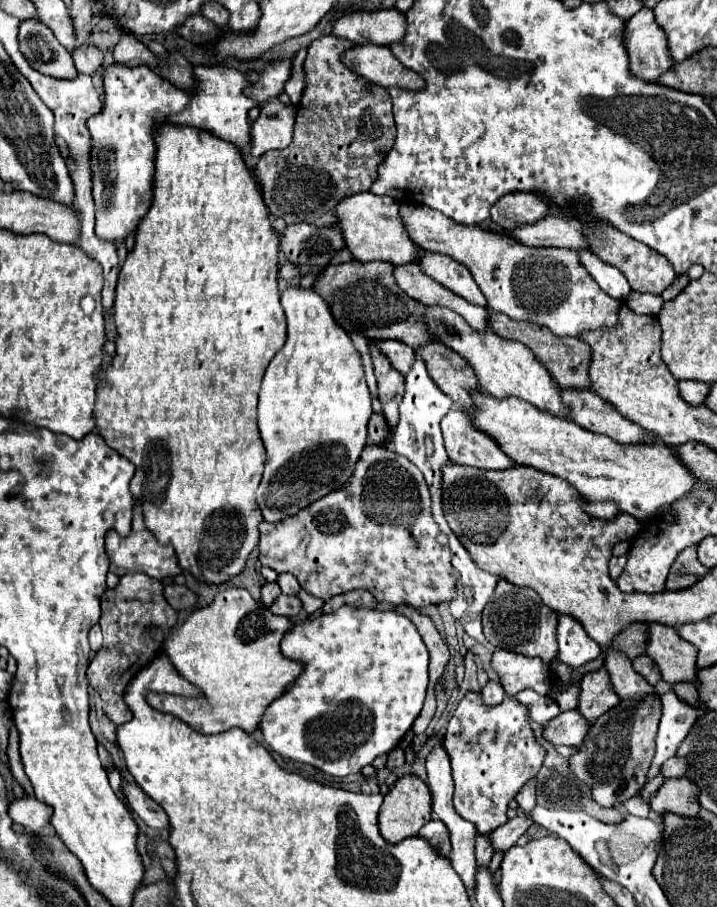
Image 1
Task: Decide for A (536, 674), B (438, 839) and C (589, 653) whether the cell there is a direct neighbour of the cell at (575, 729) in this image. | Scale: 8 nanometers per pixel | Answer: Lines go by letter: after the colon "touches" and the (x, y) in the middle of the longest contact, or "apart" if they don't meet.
A: apart
B: apart
C: apart

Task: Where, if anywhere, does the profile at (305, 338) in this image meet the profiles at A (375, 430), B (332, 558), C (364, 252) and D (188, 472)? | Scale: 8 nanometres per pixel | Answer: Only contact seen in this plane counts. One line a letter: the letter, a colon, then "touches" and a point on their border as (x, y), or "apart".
A: touches (366, 428)
B: touches (320, 497)
C: apart
D: touches (259, 432)

